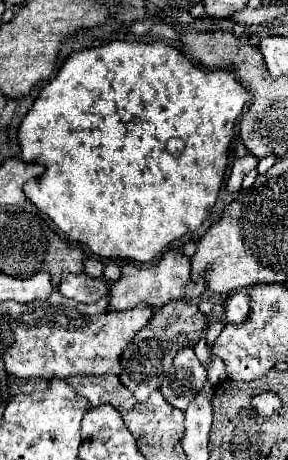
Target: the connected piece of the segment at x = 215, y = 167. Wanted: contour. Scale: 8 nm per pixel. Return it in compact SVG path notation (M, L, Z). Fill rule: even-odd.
M111 40L107 44L85 48L75 54L69 54L63 64L57 78L53 78L41 92L39 98L29 108L27 116L23 118L17 138L21 146L21 160L23 162L35 162L45 166L45 174L39 176L39 180L31 180L23 186L25 196L41 210L45 212L55 226L71 240L81 242L91 248L93 254L101 258L127 258L137 262L149 262L161 256L163 248L171 244L173 240L181 238L189 230L197 230L201 222L209 216L219 188L223 184L223 174L227 168L227 150L233 138L233 128L237 116L243 112L243 106L247 102L247 90L241 86L241 82L227 70L207 72L203 68L197 68L191 64L191 60L177 48L167 46L163 42L127 42L127 40Z

